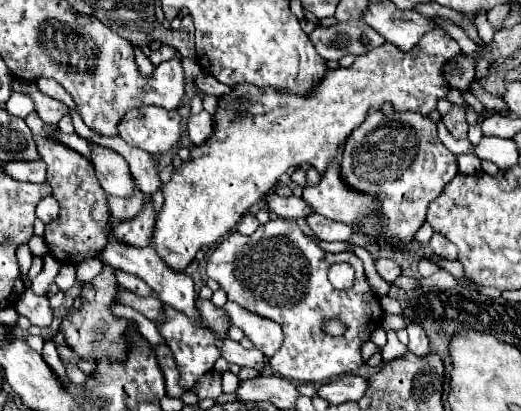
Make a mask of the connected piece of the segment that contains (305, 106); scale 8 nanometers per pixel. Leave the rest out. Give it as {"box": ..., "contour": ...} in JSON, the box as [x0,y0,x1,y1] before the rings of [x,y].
{"box":[151,30,461,272],"contour":[[[433,30],[427,32],[407,54],[387,42],[385,46],[359,56],[349,68],[331,70],[331,74],[319,82],[317,90],[305,98],[285,94],[277,88],[261,90],[257,86],[235,86],[231,94],[219,98],[215,134],[205,144],[193,148],[191,158],[173,172],[167,184],[163,184],[165,202],[155,220],[151,246],[159,258],[171,266],[171,270],[185,272],[201,246],[215,244],[223,234],[227,234],[255,202],[265,198],[279,176],[285,174],[291,166],[309,162],[319,172],[323,172],[327,164],[337,156],[337,150],[347,140],[347,136],[365,120],[369,108],[381,108],[383,102],[391,102],[397,112],[411,110],[427,116],[431,110],[435,110],[437,100],[445,98],[447,94],[447,82],[441,74],[441,66],[457,54],[461,54],[459,44],[445,30]]]}

